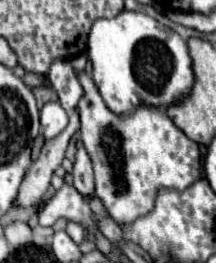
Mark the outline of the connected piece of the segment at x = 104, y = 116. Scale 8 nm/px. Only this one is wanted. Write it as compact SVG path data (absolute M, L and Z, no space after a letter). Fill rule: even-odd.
M84 55L74 57L72 65L80 71L80 83L86 91L78 103L78 113L80 139L94 165L92 197L102 201L112 221L128 227L154 209L160 189L184 191L200 177L200 147L192 143L164 111L136 107L136 111L124 119L112 115L112 111L104 107L96 87L92 87L90 75L84 71Z

